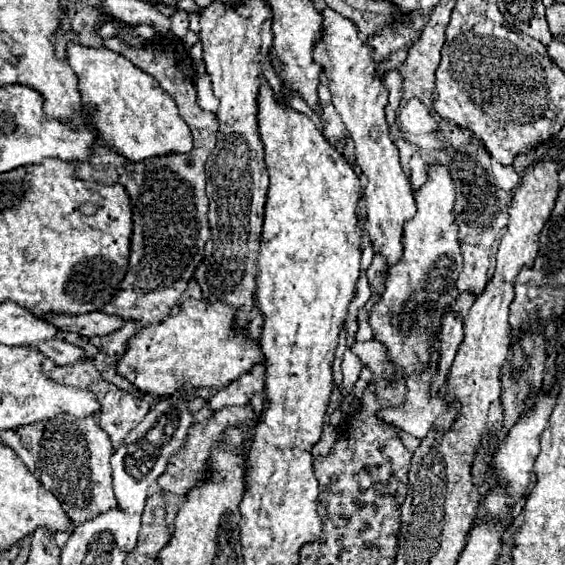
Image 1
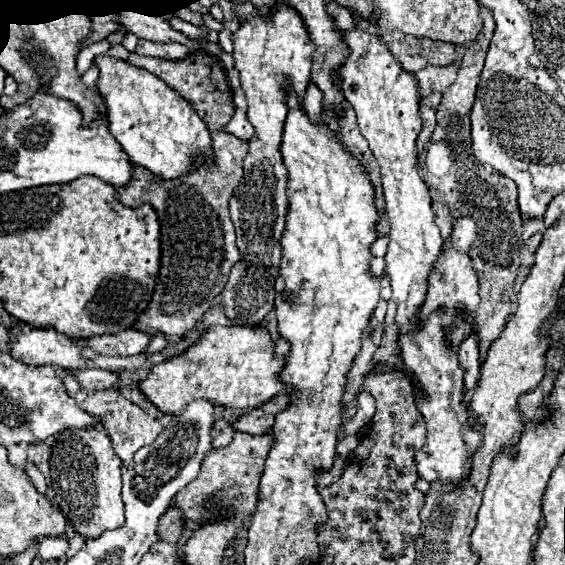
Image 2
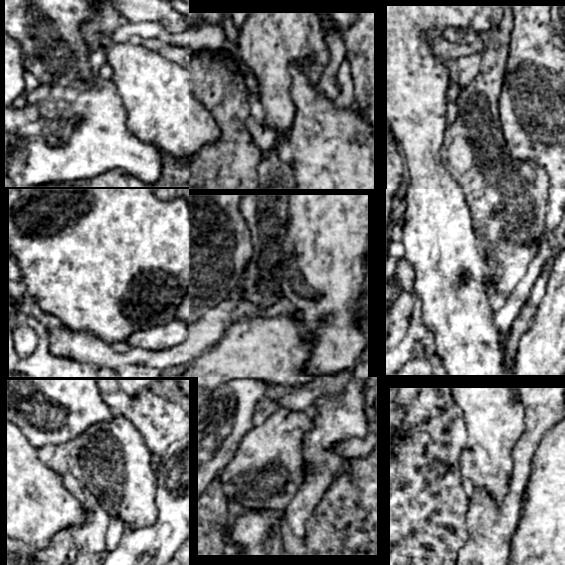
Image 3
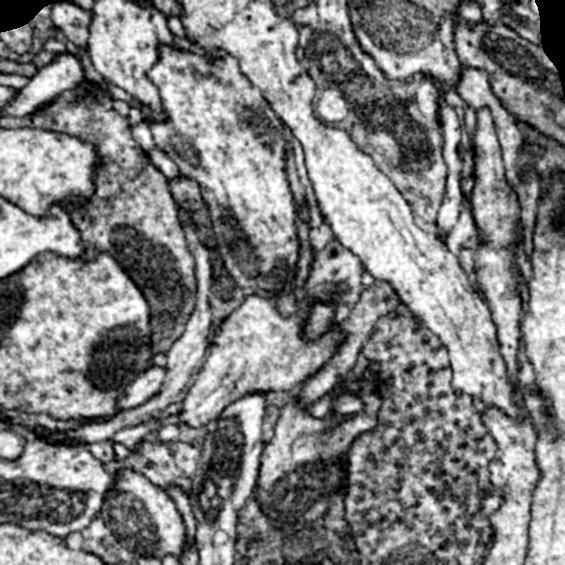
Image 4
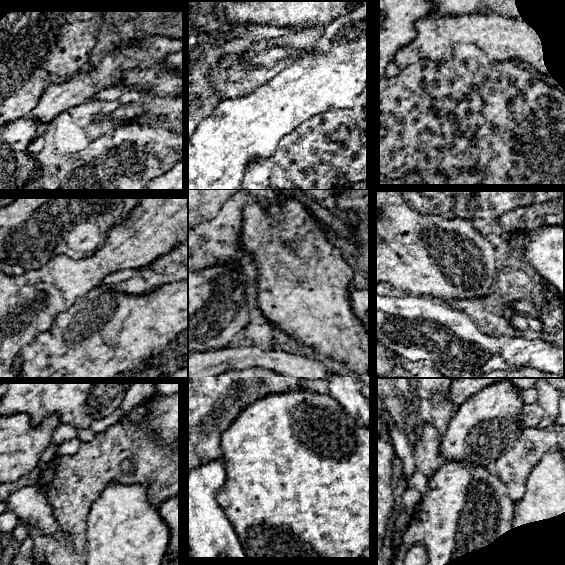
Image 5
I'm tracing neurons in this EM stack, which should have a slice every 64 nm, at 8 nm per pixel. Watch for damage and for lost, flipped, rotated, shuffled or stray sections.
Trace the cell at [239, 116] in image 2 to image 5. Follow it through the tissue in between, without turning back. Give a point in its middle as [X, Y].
[139, 391]

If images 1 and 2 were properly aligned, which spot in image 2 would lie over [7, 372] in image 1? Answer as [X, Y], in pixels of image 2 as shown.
[22, 387]

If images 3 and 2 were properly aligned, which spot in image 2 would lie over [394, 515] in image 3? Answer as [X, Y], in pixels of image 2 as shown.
[354, 518]

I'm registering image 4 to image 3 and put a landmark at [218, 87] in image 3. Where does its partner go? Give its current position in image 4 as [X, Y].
[94, 124]

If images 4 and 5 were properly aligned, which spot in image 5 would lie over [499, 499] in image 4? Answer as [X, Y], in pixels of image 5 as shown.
[479, 57]

